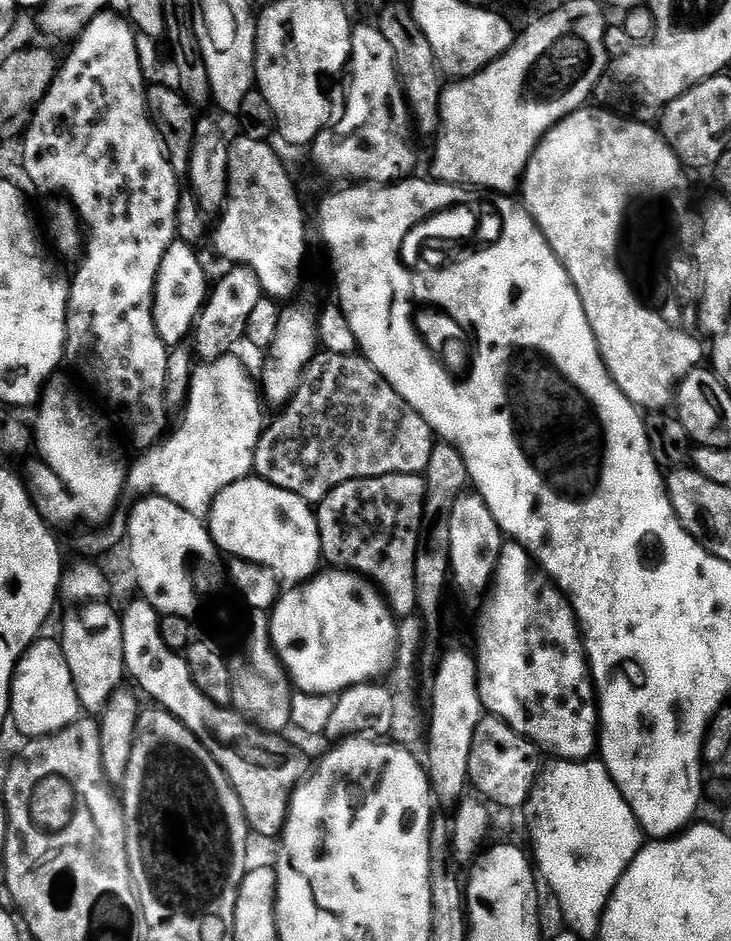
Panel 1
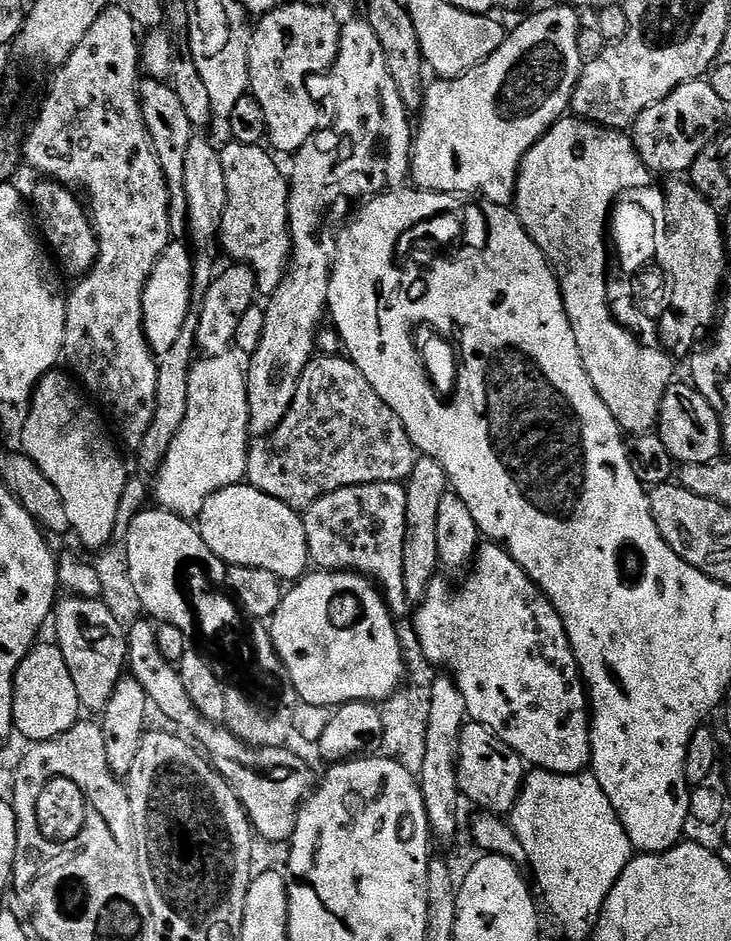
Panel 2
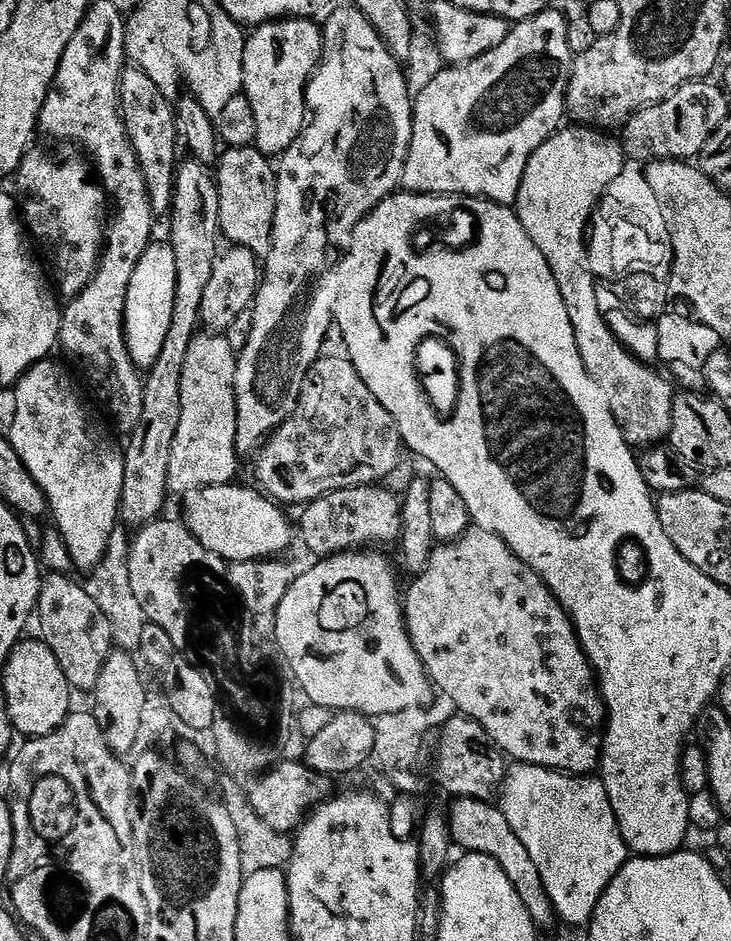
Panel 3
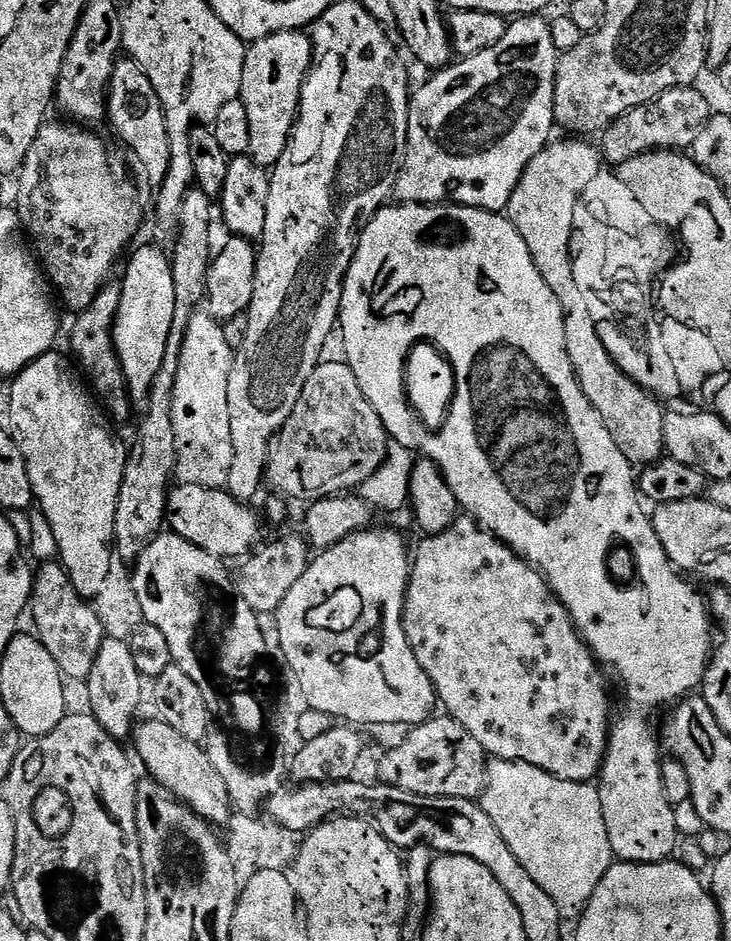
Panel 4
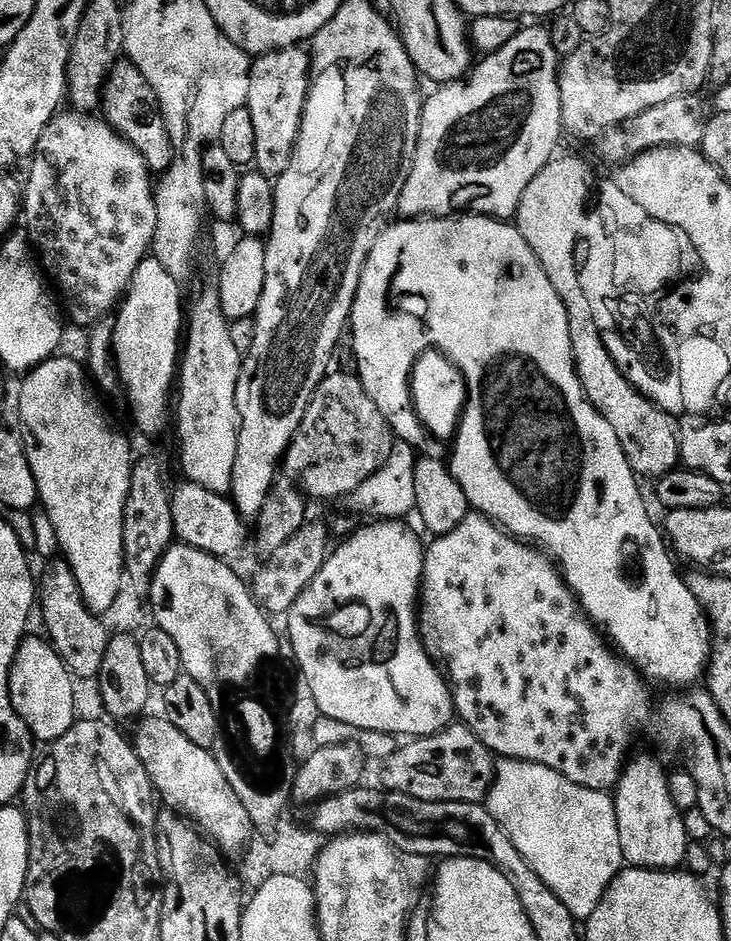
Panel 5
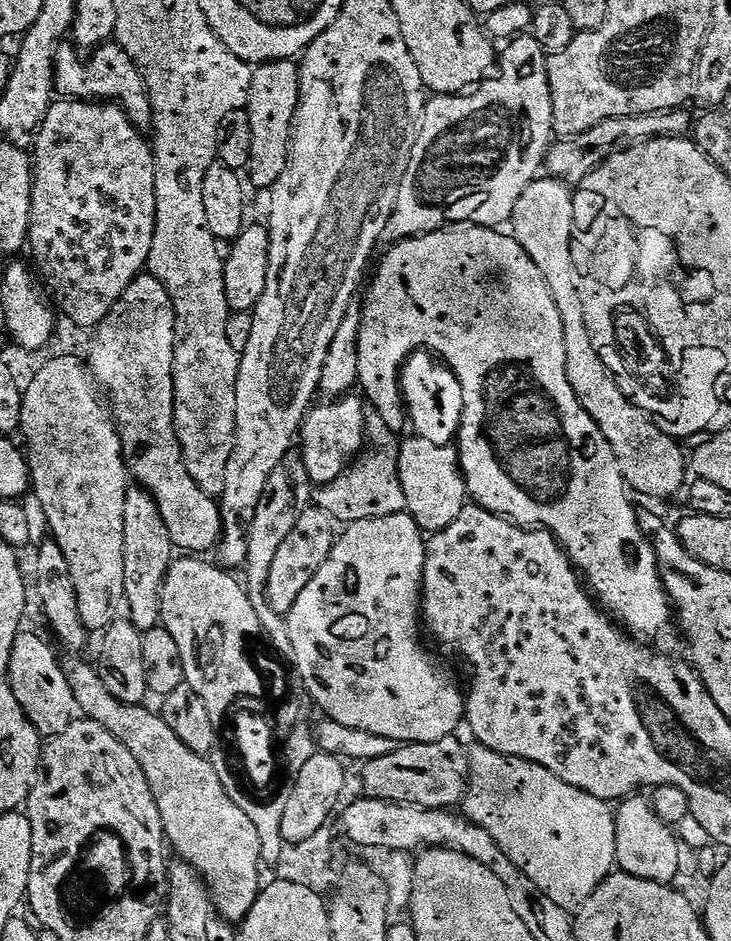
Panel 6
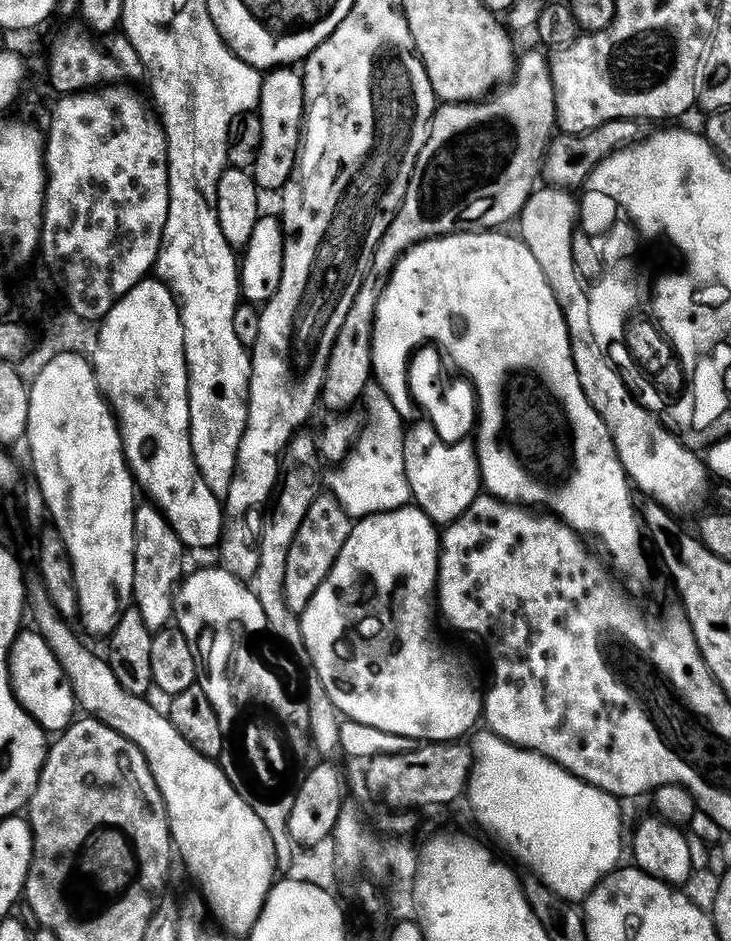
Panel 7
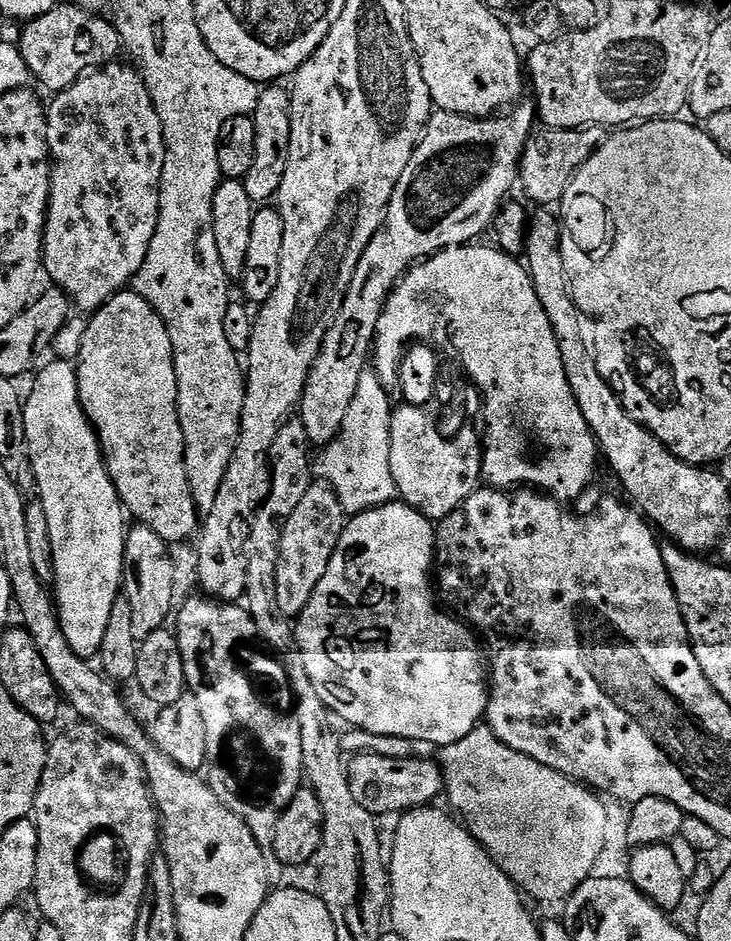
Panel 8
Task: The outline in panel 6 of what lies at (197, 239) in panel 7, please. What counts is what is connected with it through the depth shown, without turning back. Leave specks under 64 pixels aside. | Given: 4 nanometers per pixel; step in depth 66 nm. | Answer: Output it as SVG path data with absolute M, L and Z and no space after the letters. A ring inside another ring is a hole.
M156 180L156 229L154 230L154 246L150 246L150 258L146 265L147 271L159 281L159 283L168 291L168 297L172 299L172 308L176 312L176 353L174 354L174 366L172 367L172 376L174 386L176 387L176 437L180 439L180 449L184 455L184 465L194 478L198 487L207 491L208 495L216 498L221 495L224 486L224 471L232 457L234 442L236 441L236 412L235 409L226 409L222 402L224 397L231 397L236 391L238 382L238 370L240 369L240 352L232 345L232 340L228 337L228 316L230 309L226 302L226 282L224 281L224 263L225 257L220 256L221 245L218 243L215 234L212 233L210 222L206 222L206 206L202 202L202 186L178 186L176 180Z

